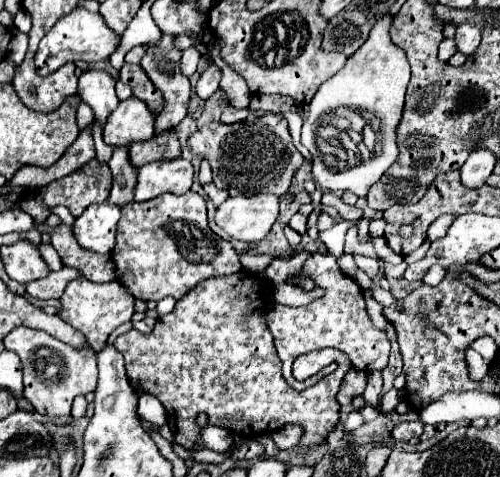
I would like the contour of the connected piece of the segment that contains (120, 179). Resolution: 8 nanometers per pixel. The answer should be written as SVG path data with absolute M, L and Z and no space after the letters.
M119 146L119 150L113 150L113 156L107 164L113 172L113 188L109 202L117 206L133 202L133 186L135 186L137 170L135 166L131 166L131 162L127 162L127 146Z

